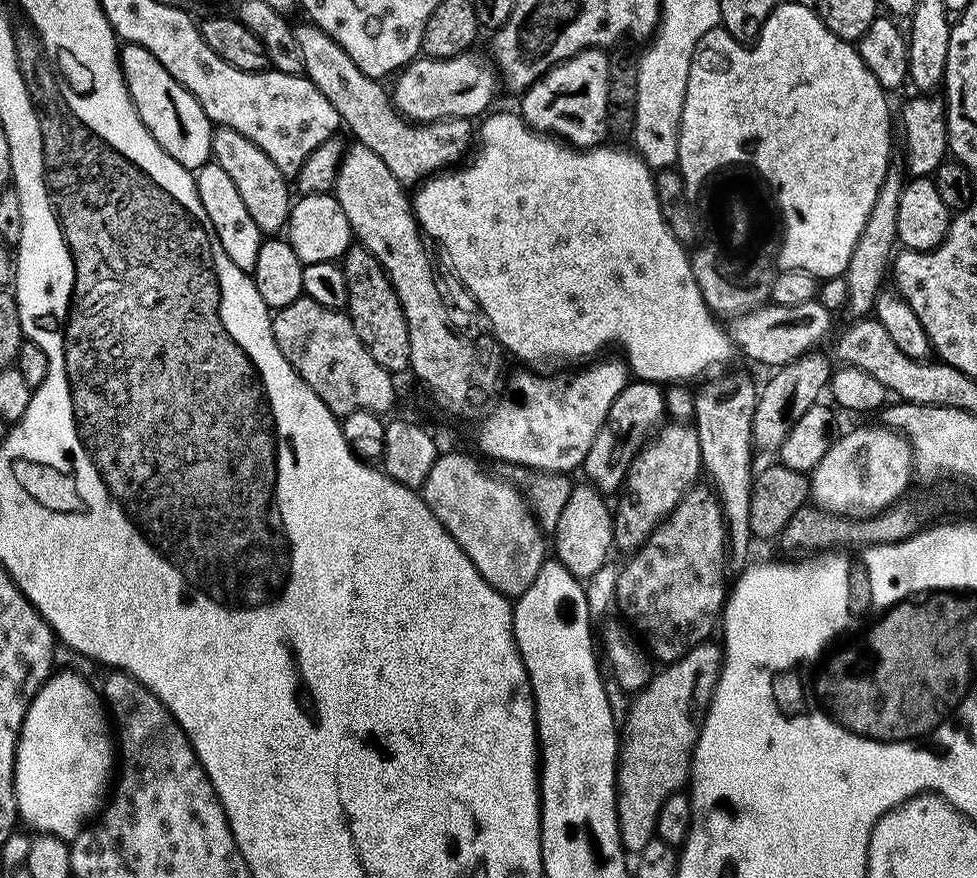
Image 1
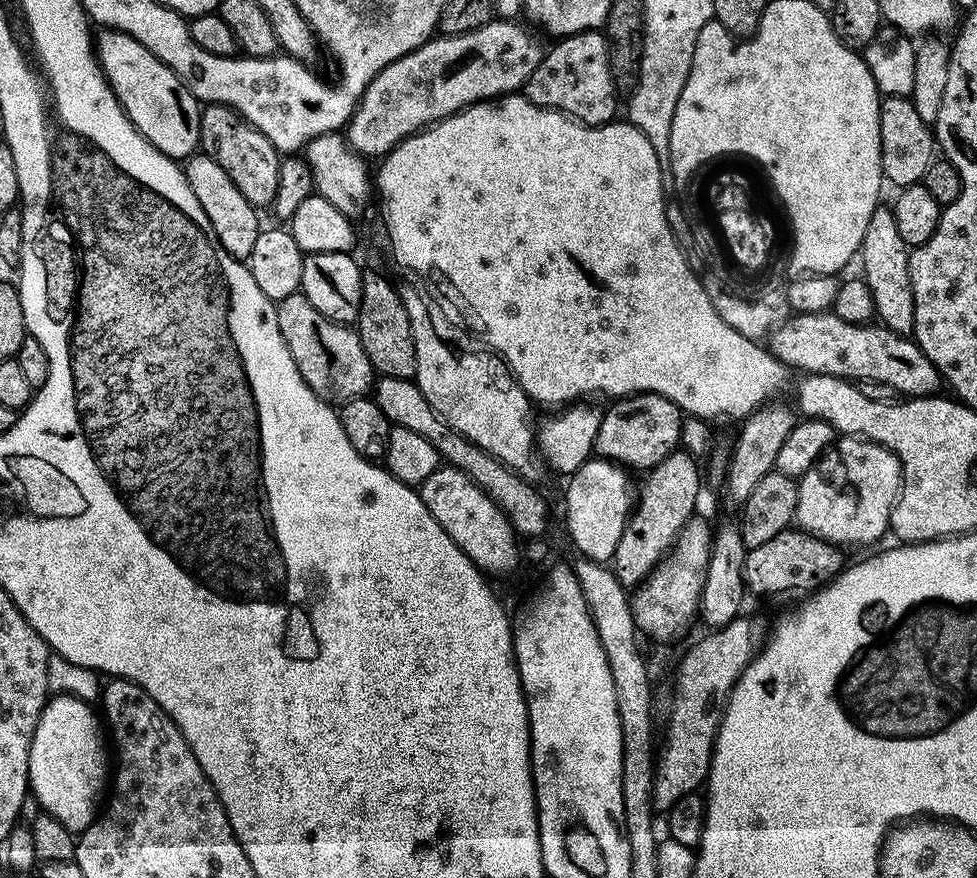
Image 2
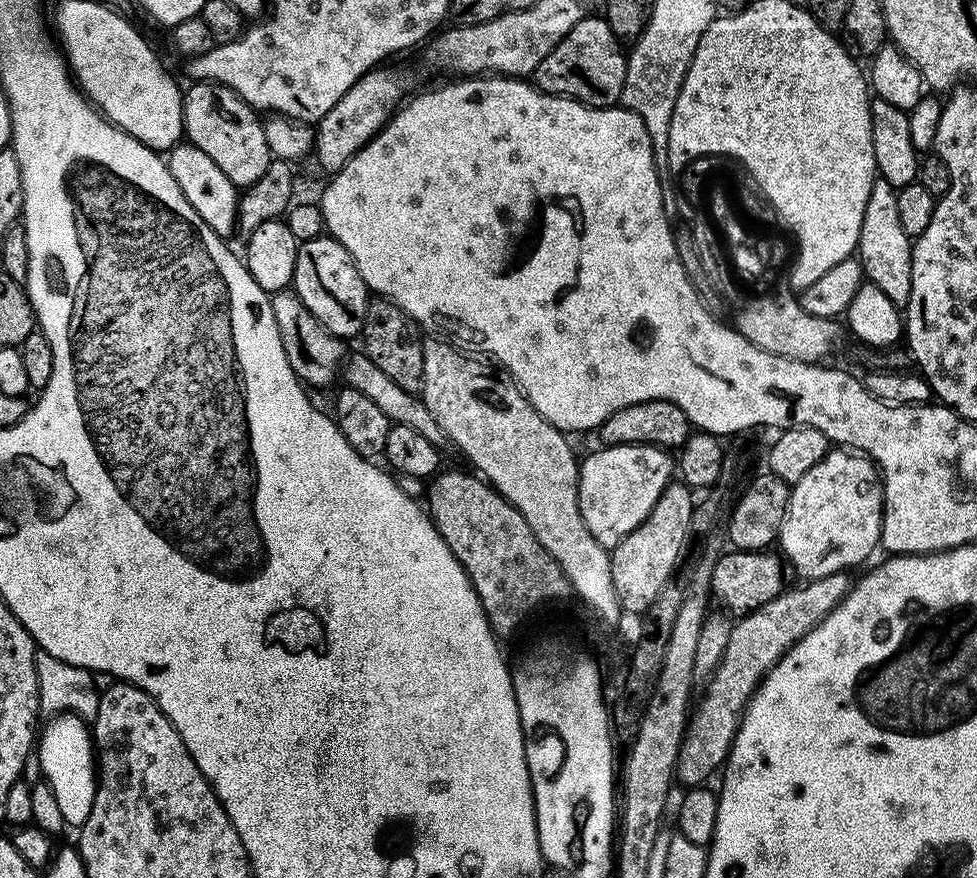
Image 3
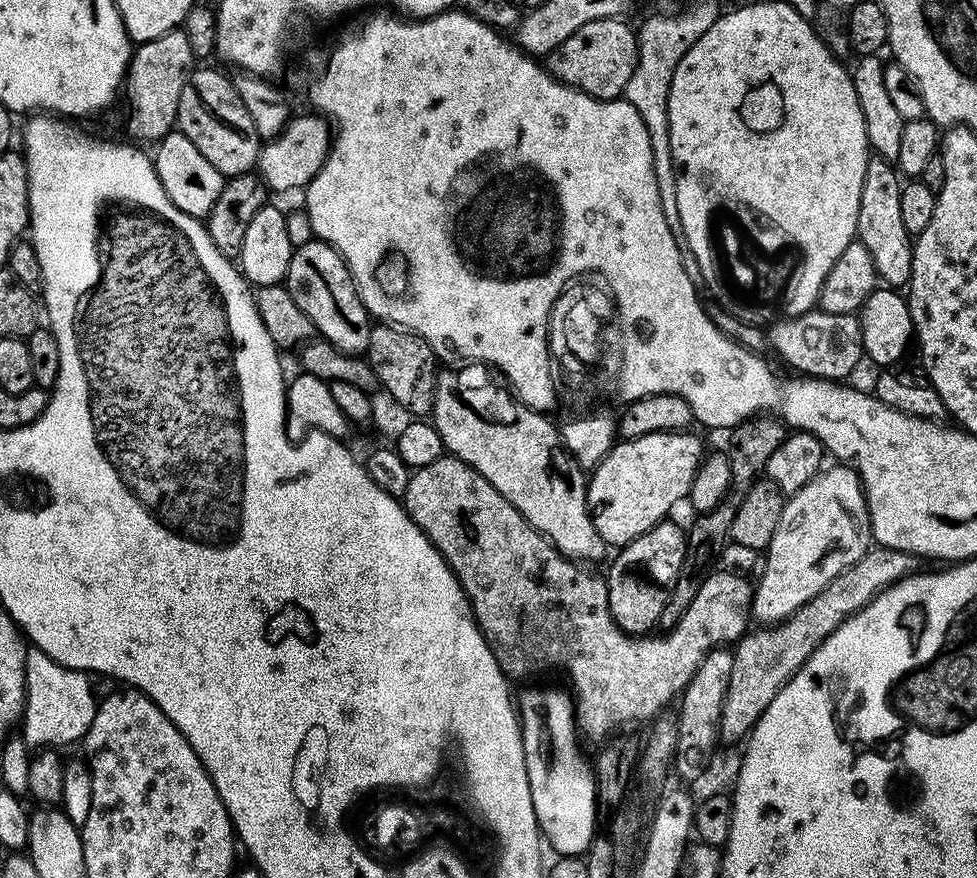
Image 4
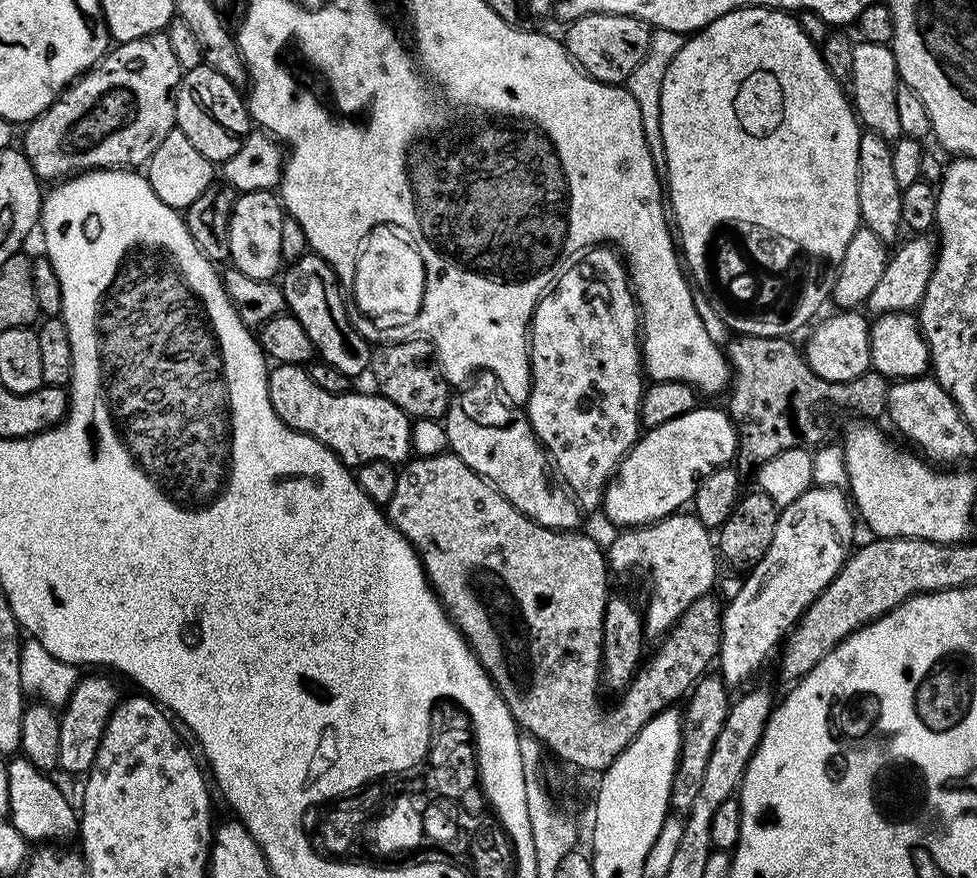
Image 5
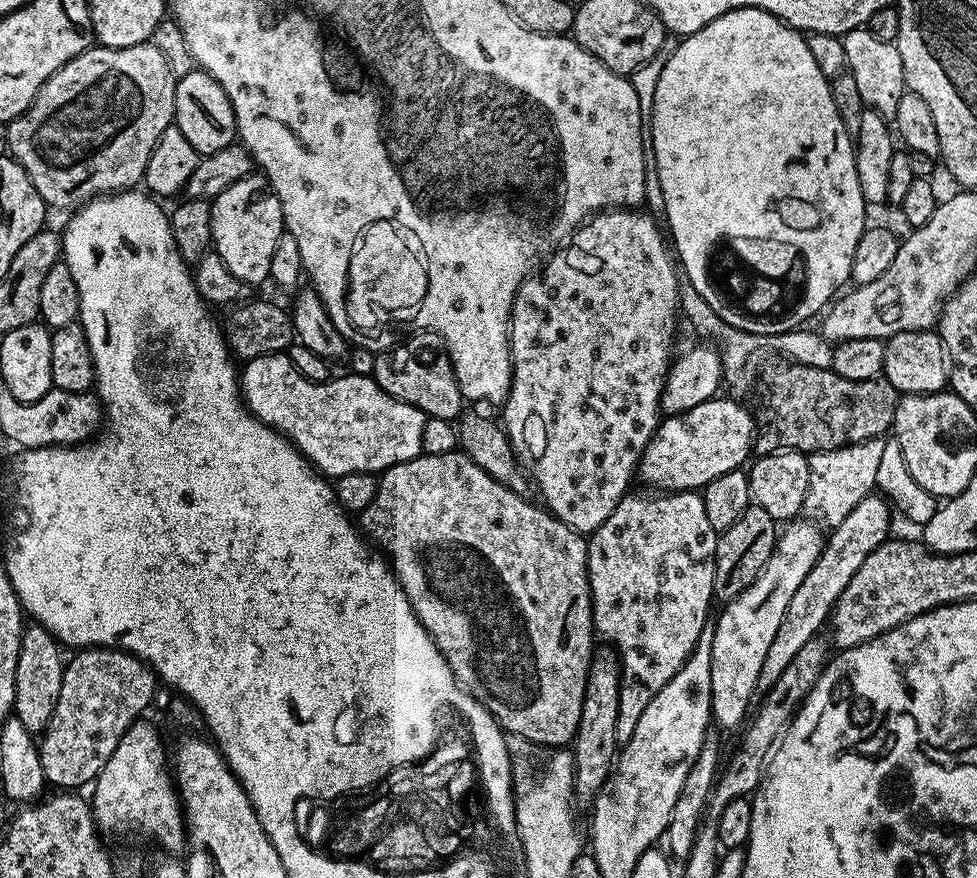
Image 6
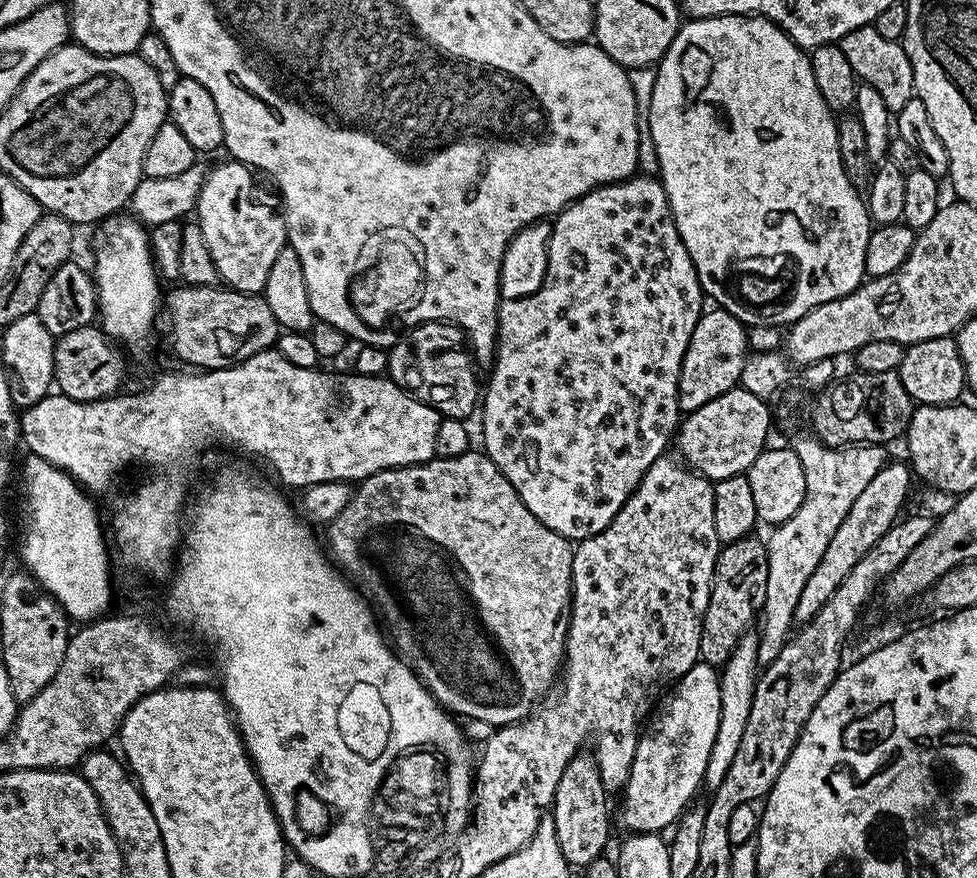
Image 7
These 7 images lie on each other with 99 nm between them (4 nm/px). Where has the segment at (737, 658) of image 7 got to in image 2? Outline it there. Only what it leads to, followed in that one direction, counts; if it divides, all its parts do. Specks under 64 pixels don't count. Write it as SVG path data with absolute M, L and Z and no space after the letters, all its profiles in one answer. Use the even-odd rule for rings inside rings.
M844 436L835 441L834 447L825 452L807 474L798 480L798 506L795 523L803 531L837 546L872 544L889 531L892 507L900 494L900 459L886 446L872 440Z

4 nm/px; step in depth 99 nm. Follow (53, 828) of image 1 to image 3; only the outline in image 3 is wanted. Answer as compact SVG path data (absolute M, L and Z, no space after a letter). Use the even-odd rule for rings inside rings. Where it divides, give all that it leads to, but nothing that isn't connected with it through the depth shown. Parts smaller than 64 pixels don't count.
M73 714L53 715L49 719L48 725L43 725L38 736L38 757L40 768L43 772L43 779L54 790L54 798L58 802L58 807L62 810L62 818L65 825L79 826L90 818L90 810L94 806L96 797L96 785L98 783L98 757L94 751L94 737L89 725L82 717Z

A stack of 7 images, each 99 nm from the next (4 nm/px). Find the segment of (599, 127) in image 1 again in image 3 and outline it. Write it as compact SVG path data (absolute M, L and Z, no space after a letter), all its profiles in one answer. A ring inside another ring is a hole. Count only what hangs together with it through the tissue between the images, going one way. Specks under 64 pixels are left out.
M588 14L572 27L558 46L554 46L554 50L550 50L550 54L546 54L546 58L542 58L542 62L538 62L534 83L540 91L551 92L554 96L566 96L591 108L611 108L620 104L627 69L625 49L605 17Z

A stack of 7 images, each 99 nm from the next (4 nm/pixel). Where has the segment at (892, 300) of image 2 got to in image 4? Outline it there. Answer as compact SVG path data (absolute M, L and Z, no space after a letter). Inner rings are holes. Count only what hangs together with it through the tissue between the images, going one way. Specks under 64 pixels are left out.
M875 154L866 162L866 178L862 178L862 198L858 202L856 240L874 258L876 275L887 287L897 290L907 285L912 277L913 237L908 235L901 213L902 177L893 161Z

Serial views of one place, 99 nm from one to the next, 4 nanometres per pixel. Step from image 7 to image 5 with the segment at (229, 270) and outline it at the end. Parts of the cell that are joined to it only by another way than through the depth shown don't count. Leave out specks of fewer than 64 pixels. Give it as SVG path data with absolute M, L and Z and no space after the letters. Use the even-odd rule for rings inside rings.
M275 191L242 192L237 195L228 227L228 255L231 267L250 278L272 280L282 268L281 233L286 213Z

